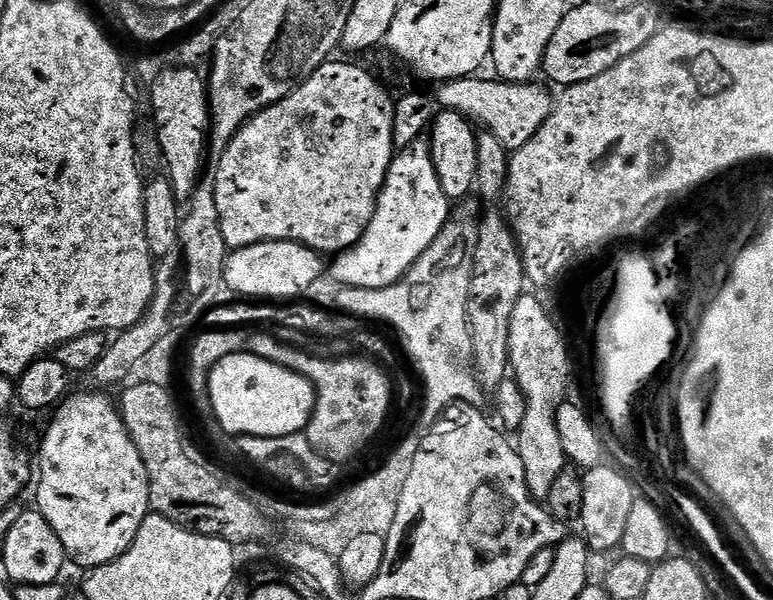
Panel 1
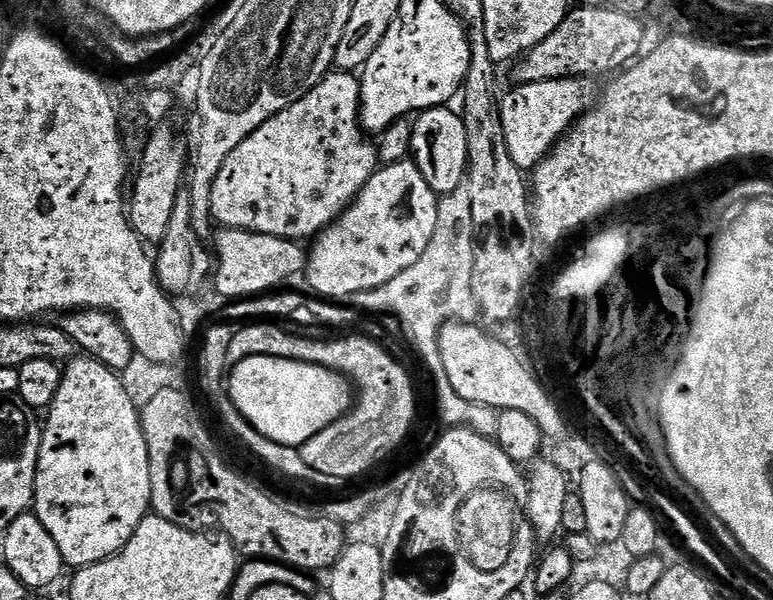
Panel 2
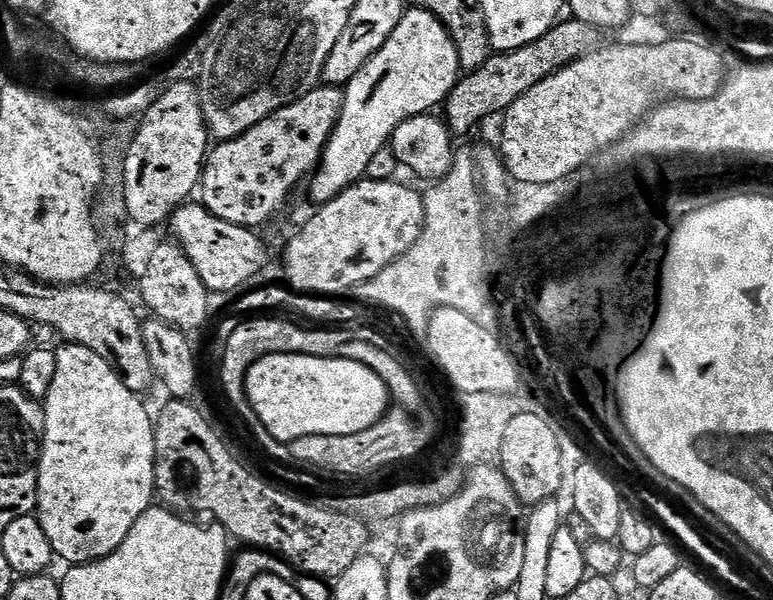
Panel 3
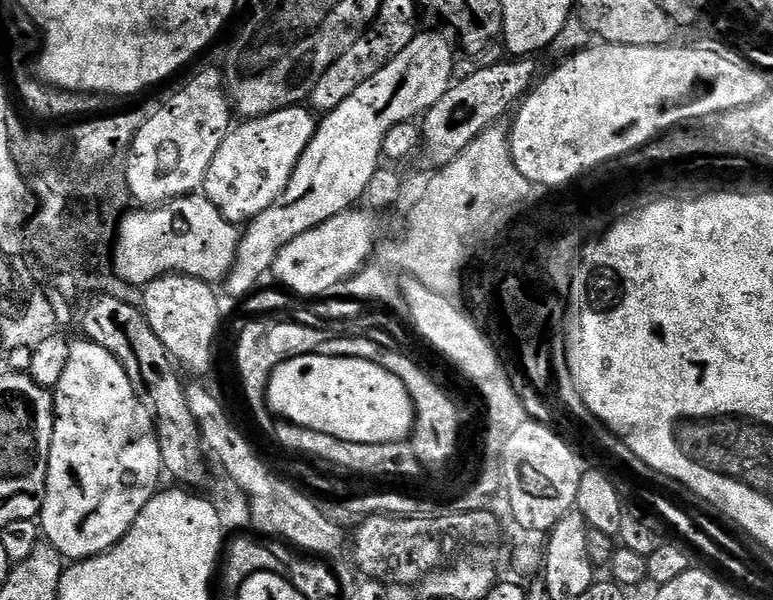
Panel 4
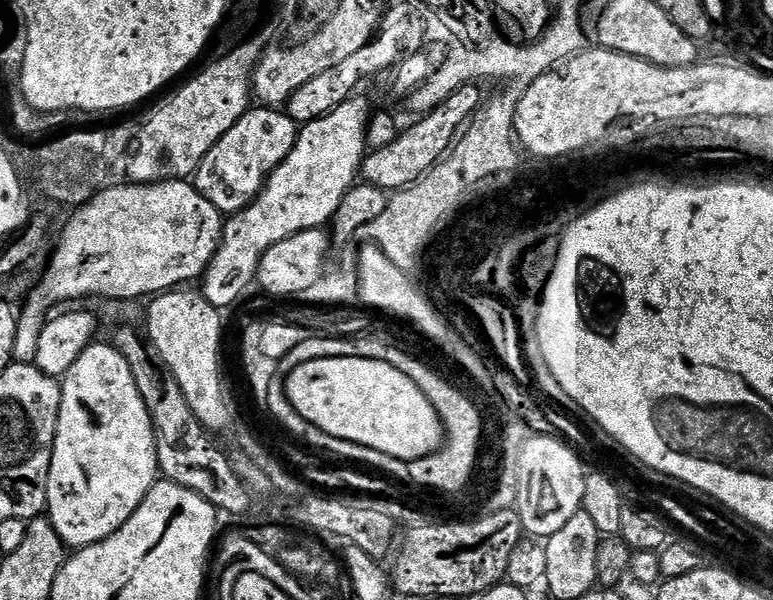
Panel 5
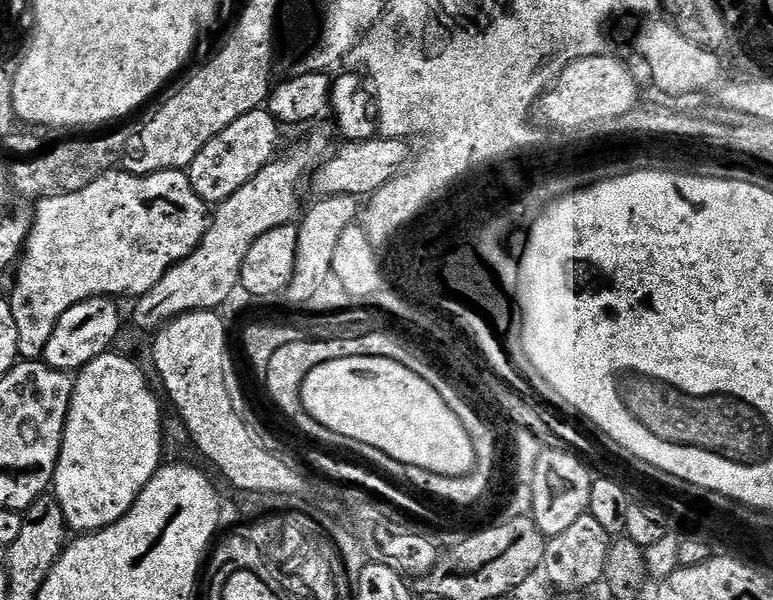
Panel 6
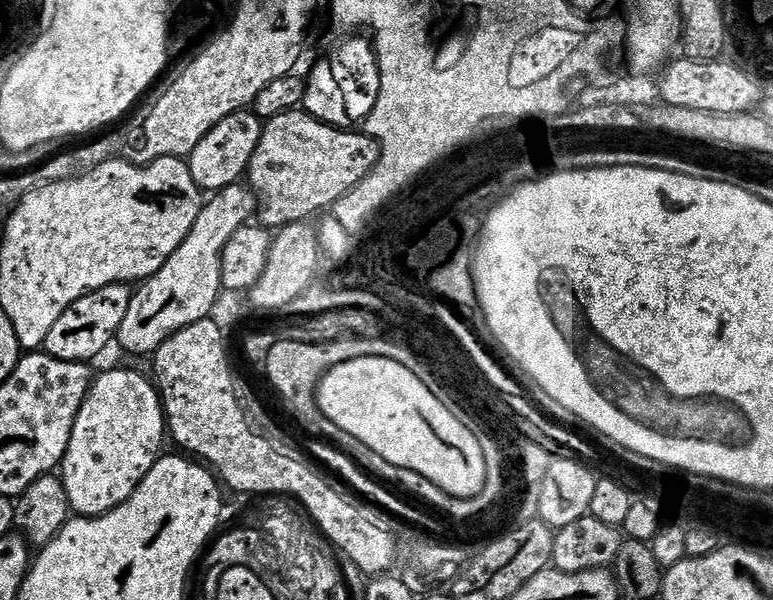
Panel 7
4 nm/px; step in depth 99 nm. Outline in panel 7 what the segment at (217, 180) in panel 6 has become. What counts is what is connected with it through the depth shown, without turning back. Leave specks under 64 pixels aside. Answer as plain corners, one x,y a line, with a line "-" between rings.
251,110
222,118
222,122
218,122
218,126
214,126
214,130
210,130
210,134
206,134
206,138
202,138
202,142
198,142
198,146
194,146
192,153
186,157
196,185
211,194
237,183
248,171
248,163
250,158
254,158
254,150
258,150
263,129
264,124

